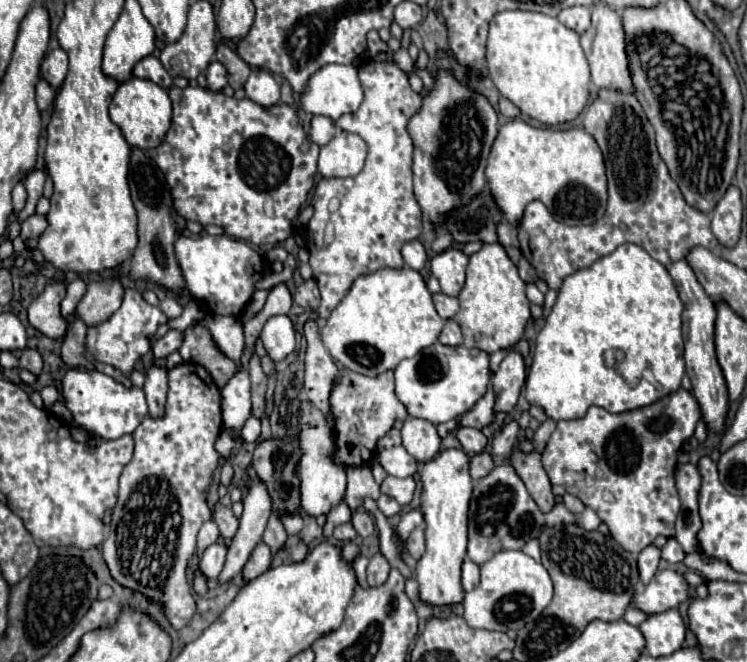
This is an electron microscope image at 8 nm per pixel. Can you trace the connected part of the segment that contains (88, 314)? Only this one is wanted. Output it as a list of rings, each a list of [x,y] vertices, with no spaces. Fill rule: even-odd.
[[[119,279],[103,281],[103,283],[91,283],[87,287],[87,293],[79,301],[75,313],[79,319],[85,321],[87,327],[95,327],[103,321],[107,321],[123,301],[123,287]]]

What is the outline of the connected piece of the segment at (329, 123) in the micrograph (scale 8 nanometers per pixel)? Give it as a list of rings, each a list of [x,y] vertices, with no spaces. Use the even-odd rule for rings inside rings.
[[[313,117],[311,119],[309,135],[311,135],[313,143],[325,145],[325,143],[329,143],[333,139],[335,133],[337,133],[337,127],[335,127],[333,119],[329,119],[329,117]]]

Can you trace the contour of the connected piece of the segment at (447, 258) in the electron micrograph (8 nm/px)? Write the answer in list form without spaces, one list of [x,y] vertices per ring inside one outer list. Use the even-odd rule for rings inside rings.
[[[461,247],[447,249],[431,259],[431,273],[437,277],[445,295],[457,297],[465,283],[465,267],[469,263],[469,255],[463,253]]]

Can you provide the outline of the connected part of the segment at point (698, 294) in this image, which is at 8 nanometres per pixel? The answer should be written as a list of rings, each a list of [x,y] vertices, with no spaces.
[[[687,259],[675,261],[669,267],[669,275],[679,291],[679,297],[683,301],[683,339],[685,339],[685,367],[687,367],[687,375],[693,383],[693,395],[701,405],[701,415],[707,423],[707,427],[711,431],[721,431],[725,425],[725,415],[729,409],[729,399],[727,399],[727,387],[725,387],[725,379],[721,373],[721,367],[717,363],[715,357],[715,319],[717,319],[717,309],[713,305],[713,301],[709,299],[709,295],[705,293],[705,289],[701,287],[701,283],[697,281],[691,265],[687,263]]]

